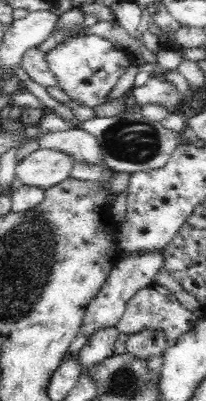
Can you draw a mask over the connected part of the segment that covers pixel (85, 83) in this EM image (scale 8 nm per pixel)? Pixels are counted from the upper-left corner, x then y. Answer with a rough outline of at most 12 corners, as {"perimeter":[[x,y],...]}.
{"perimeter":[[96,34],[46,53],[58,87],[96,108],[130,65],[132,52]]}

